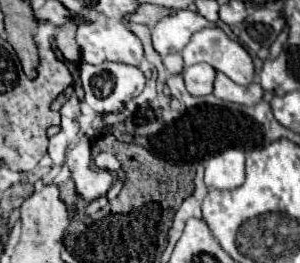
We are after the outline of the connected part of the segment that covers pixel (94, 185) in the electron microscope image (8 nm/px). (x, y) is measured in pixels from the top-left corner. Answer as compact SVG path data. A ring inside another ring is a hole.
M88 136L70 152L68 166L72 170L72 178L76 182L76 190L88 202L93 201L94 198L104 196L108 192L108 188L112 186L112 182L114 182L114 176L110 176L108 170L92 170Z

